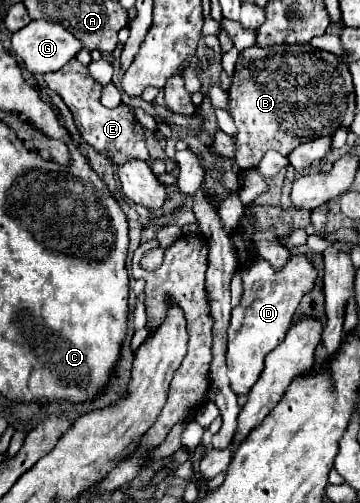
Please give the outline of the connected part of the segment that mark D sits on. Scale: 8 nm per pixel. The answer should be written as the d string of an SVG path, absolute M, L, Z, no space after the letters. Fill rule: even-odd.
M306 255L290 257L282 271L274 271L264 259L256 259L240 271L244 281L242 303L232 309L232 319L228 327L228 377L230 387L236 395L248 395L264 369L264 357L284 341L288 327L292 325L298 303L306 293L316 287L318 269Z

